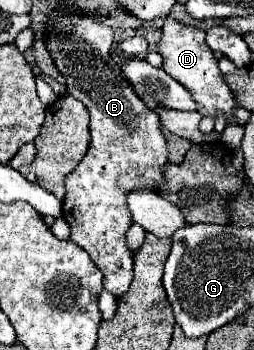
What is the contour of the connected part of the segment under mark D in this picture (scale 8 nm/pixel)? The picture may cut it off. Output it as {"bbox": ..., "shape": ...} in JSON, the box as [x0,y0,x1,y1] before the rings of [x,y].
{"bbox":[158,17,236,117],"shape":[[[166,17],[158,49],[160,49],[160,55],[164,57],[164,71],[176,81],[180,81],[194,95],[194,101],[198,105],[196,111],[200,115],[216,117],[216,111],[230,113],[232,109],[236,109],[234,97],[230,95],[230,87],[226,87],[224,75],[218,69],[218,61],[214,59],[210,47],[206,47],[204,31],[200,27],[190,27],[190,25],[178,23],[172,17]]]}

